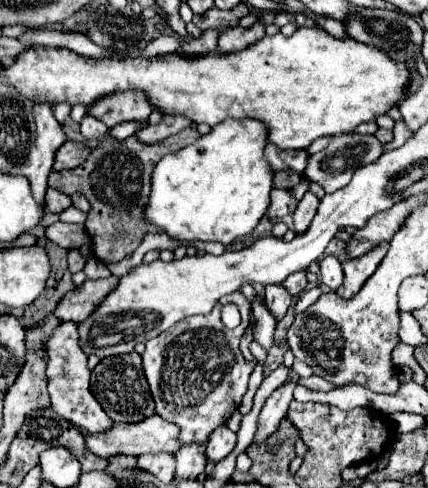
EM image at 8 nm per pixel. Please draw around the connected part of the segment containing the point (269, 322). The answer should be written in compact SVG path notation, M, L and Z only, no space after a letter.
M257 297L251 305L251 311L253 311L253 317L255 317L255 323L253 323L253 335L255 335L255 341L259 341L263 345L263 349L269 349L273 345L273 331L275 331L275 319L271 317L271 313L265 309L263 305L263 299Z

